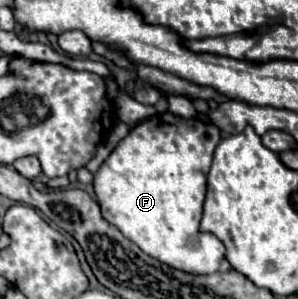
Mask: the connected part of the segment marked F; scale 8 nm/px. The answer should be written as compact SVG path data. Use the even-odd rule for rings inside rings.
M167 113L149 117L141 121L131 133L113 149L113 153L103 161L99 171L95 173L95 197L101 205L103 217L115 225L129 241L139 245L143 253L171 265L173 269L207 275L219 271L221 261L225 259L225 245L211 233L199 231L201 211L207 189L207 173L211 167L215 145L221 141L221 131L199 119L181 119L173 115L173 133L171 119Z

